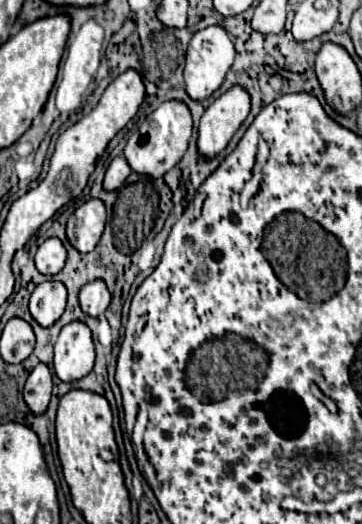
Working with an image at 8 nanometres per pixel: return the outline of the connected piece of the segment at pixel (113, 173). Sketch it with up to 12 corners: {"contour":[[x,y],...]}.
{"contour":[[113,158],[105,172],[103,188],[107,192],[123,186],[131,174],[125,158]]}

